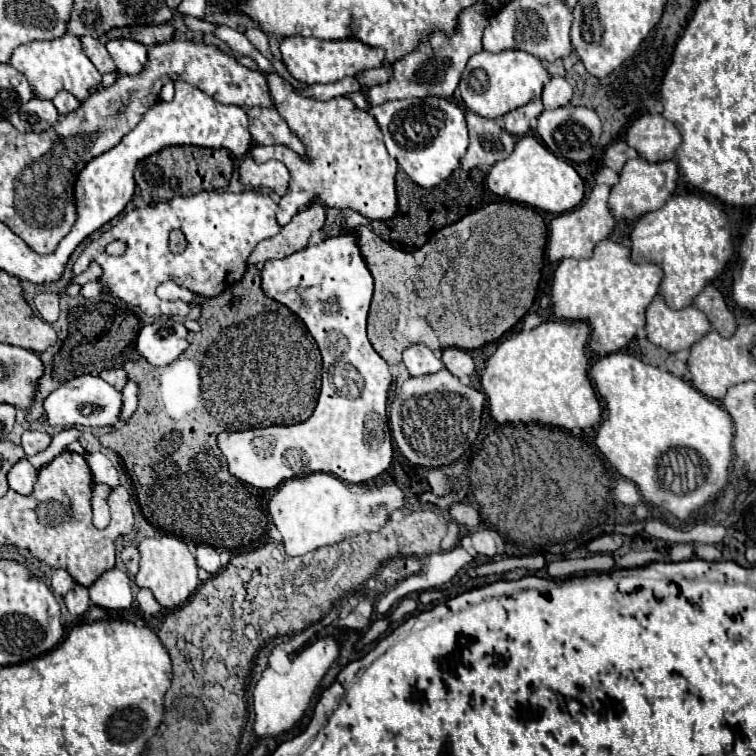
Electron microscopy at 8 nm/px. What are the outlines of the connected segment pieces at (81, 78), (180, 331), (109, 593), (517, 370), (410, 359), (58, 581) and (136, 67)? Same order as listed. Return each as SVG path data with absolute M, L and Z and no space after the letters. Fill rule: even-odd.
M73 35L19 45L11 55L11 67L27 77L31 91L37 99L53 99L59 91L69 91L79 101L83 101L89 97L89 91L97 89L97 85L101 83L101 73L83 53L79 37Z
M165 317L165 321L157 319L139 331L135 349L151 365L165 367L187 349L185 337L187 337L185 325L181 321Z
M117 567L105 571L89 587L89 597L93 605L99 605L103 609L129 609L133 603L129 575Z
M545 321L531 331L505 337L485 361L481 373L481 391L487 397L491 419L497 423L543 423L563 429L599 425L601 405L587 377L587 339L589 325L585 321Z
M411 345L403 351L403 363L409 371L409 375L429 375L443 369L443 363L439 355L435 355L425 345Z
M57 569L55 573L53 573L53 579L51 579L51 583L53 583L53 589L55 589L55 593L59 593L59 595L65 595L67 591L71 591L73 587L75 587L75 581L73 581L73 577L65 571L65 569Z
M109 39L107 51L123 75L139 73L147 59L147 47L133 39Z

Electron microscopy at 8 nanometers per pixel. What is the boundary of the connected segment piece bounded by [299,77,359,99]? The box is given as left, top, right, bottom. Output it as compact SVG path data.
M355 77L343 79L341 83L329 83L329 85L311 85L307 89L299 89L303 95L313 95L317 99L331 99L337 95L347 95L349 91L359 91L359 81Z

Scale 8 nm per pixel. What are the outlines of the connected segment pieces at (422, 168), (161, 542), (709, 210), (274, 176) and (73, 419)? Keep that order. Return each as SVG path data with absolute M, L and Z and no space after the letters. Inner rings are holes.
M425 97L425 99L401 99L373 105L367 109L379 123L389 155L393 155L399 167L421 187L435 187L445 181L469 145L469 131L465 111L451 99Z
M161 535L153 539L143 539L139 543L139 571L135 575L135 585L149 589L161 607L173 609L183 605L199 587L197 577L197 563L193 551L173 535Z
M693 193L673 195L661 209L639 217L629 239L633 263L653 263L663 269L659 295L671 309L691 305L693 297L723 271L733 255L727 215L715 203Z
M251 141L247 155L239 163L239 183L247 189L267 187L275 191L277 195L285 195L289 185L289 171L281 161L267 161L267 163L255 163L251 157L251 147L255 147L255 141Z
M79 375L55 391L51 391L43 401L45 423L49 425L93 425L93 427L113 427L117 425L117 415L121 409L121 393L95 375Z

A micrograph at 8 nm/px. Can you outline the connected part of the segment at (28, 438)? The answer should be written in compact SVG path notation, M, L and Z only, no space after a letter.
M37 429L35 431L23 431L21 447L23 447L27 457L33 457L33 455L45 451L51 445L51 439L53 437L49 433L45 433L45 431L37 431Z

